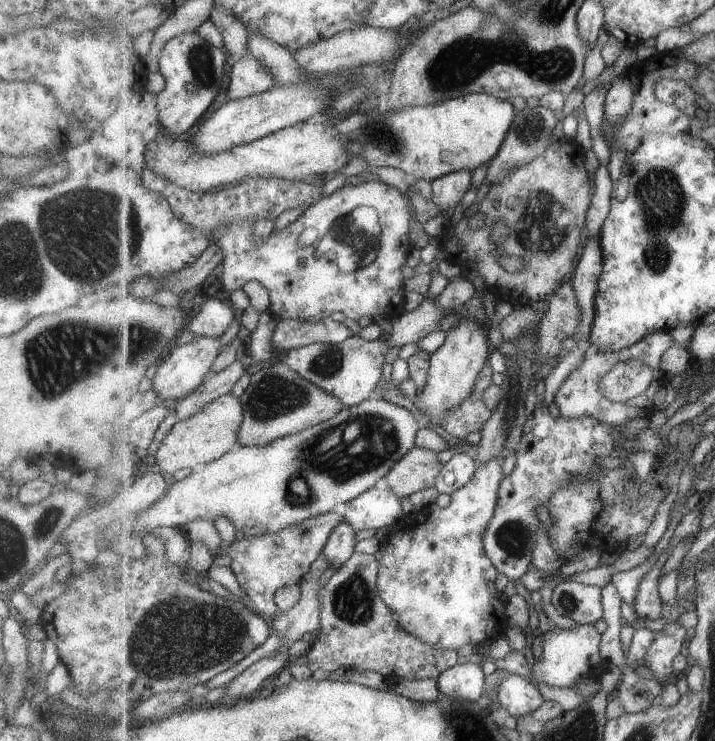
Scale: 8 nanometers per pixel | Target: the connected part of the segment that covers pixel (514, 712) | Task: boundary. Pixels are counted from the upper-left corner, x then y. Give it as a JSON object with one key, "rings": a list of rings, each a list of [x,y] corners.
{"rings":[[[515,674],[503,678],[497,693],[501,710],[508,711],[515,718],[527,716],[545,702],[533,681]]]}

